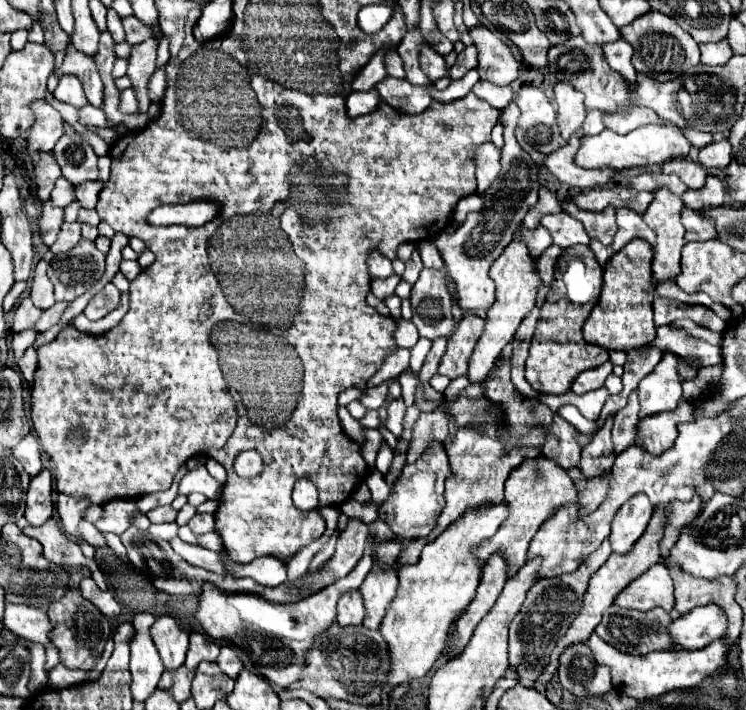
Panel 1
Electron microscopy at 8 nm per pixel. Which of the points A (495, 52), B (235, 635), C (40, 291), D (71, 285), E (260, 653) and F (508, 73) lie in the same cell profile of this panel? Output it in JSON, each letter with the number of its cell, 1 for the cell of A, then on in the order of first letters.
{"A":1,"B":2,"C":3,"D":4,"E":2,"F":1}

